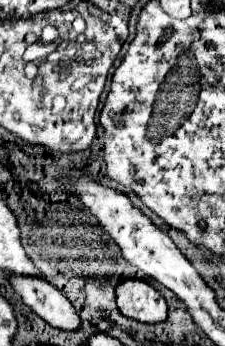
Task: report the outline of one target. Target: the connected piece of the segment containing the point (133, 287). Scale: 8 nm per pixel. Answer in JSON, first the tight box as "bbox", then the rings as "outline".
{"bbox":[116,278,166,324],"outline":[[[126,278],[116,286],[116,304],[128,318],[156,324],[166,320],[166,300],[152,284],[140,278]]]}

